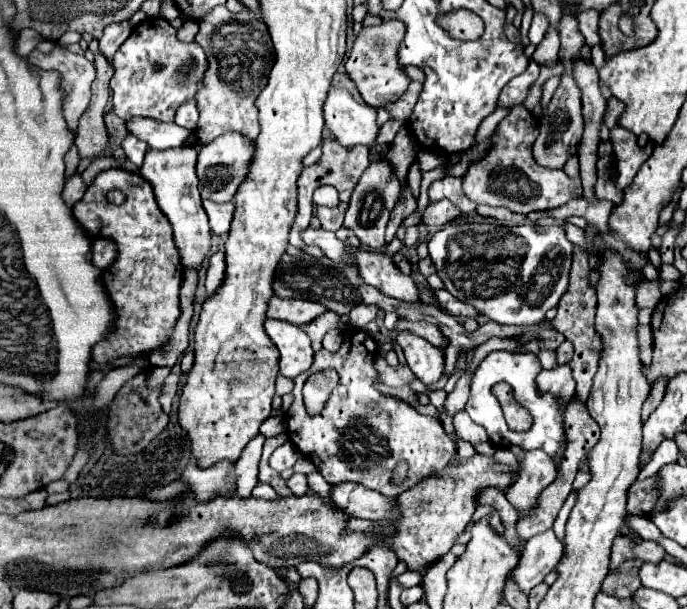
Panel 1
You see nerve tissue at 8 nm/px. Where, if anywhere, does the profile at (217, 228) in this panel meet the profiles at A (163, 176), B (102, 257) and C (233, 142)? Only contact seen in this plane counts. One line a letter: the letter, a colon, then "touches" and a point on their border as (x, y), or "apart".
A: touches (207, 218)
B: apart
C: touches (216, 201)

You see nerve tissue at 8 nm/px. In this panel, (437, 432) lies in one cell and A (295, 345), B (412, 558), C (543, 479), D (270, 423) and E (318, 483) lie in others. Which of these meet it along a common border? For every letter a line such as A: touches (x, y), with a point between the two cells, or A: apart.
A: touches (309, 367)
B: touches (422, 481)
C: apart
D: touches (284, 425)
E: touches (324, 477)

